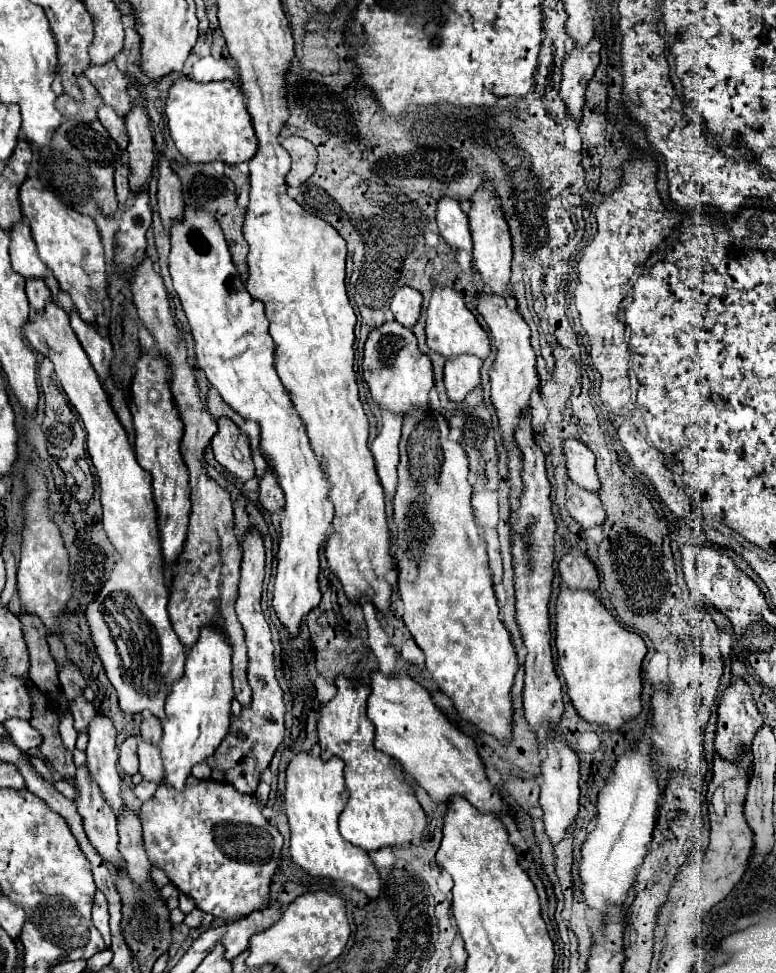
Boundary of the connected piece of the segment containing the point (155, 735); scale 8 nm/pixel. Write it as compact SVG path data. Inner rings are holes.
M148 715L142 719L140 723L140 733L142 733L142 739L152 743L152 745L158 745L160 743L160 737L162 737L162 727L160 727L160 719L156 719L154 715Z

